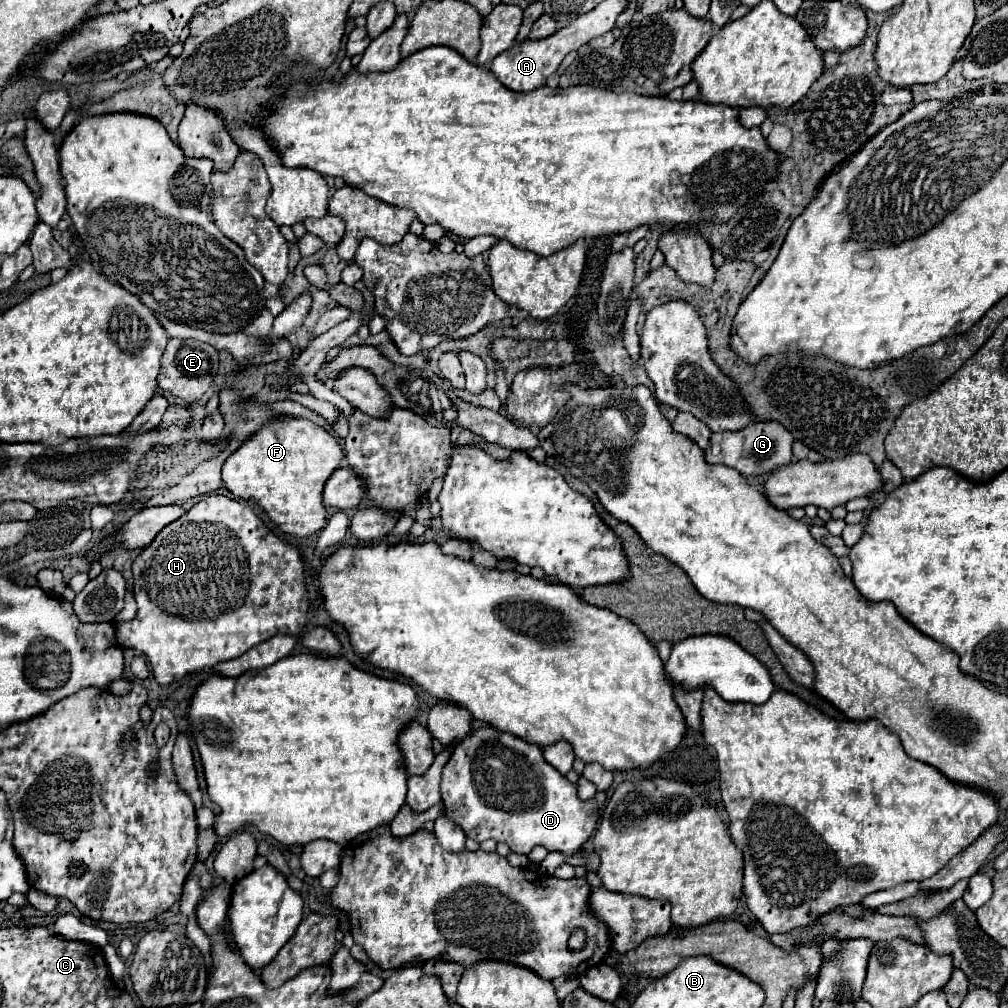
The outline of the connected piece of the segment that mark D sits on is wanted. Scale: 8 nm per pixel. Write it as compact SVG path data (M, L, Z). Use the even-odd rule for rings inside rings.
M491 726L477 728L469 732L461 742L457 742L451 760L443 768L441 798L445 816L459 824L471 840L485 842L493 838L495 842L505 842L511 852L521 854L529 854L533 846L541 844L547 850L559 850L565 856L571 856L593 834L599 820L595 800L581 802L577 798L577 786L555 772L555 768L551 768L551 764L543 760L543 752L539 746L519 740L517 736L501 734Z

